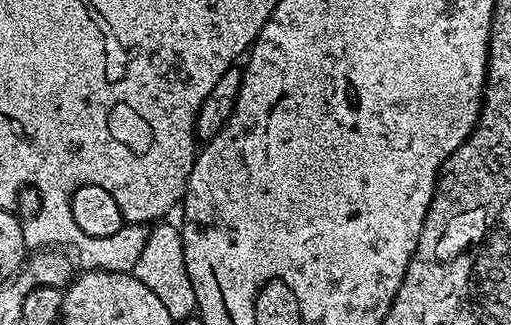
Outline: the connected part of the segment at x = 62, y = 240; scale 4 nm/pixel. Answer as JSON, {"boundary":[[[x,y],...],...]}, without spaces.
{"boundary":[[[33,182],[31,185],[39,198],[38,210],[22,223],[25,247],[32,250],[57,248],[66,251],[81,271],[110,271],[131,273],[135,262],[147,242],[149,227],[145,223],[125,223],[118,232],[109,236],[87,236],[73,220],[70,204],[74,192],[84,187],[82,182]]]}

